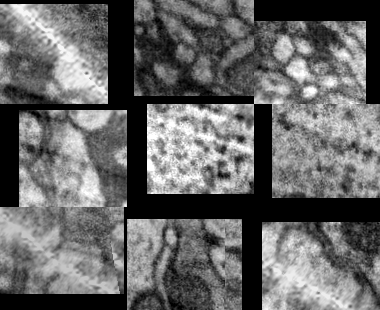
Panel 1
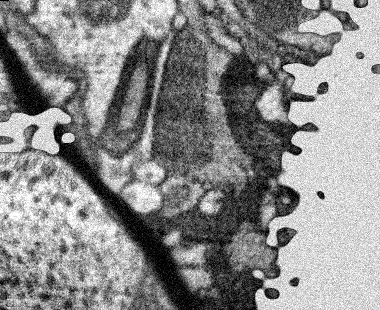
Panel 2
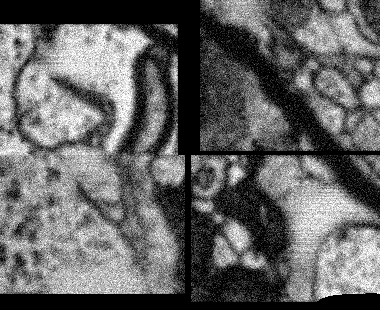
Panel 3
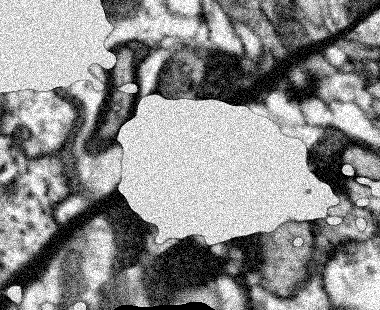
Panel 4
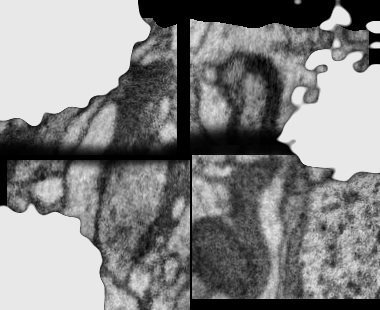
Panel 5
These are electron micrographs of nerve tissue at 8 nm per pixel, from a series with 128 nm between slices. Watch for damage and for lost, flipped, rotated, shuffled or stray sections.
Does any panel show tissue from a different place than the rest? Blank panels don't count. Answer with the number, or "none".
none

